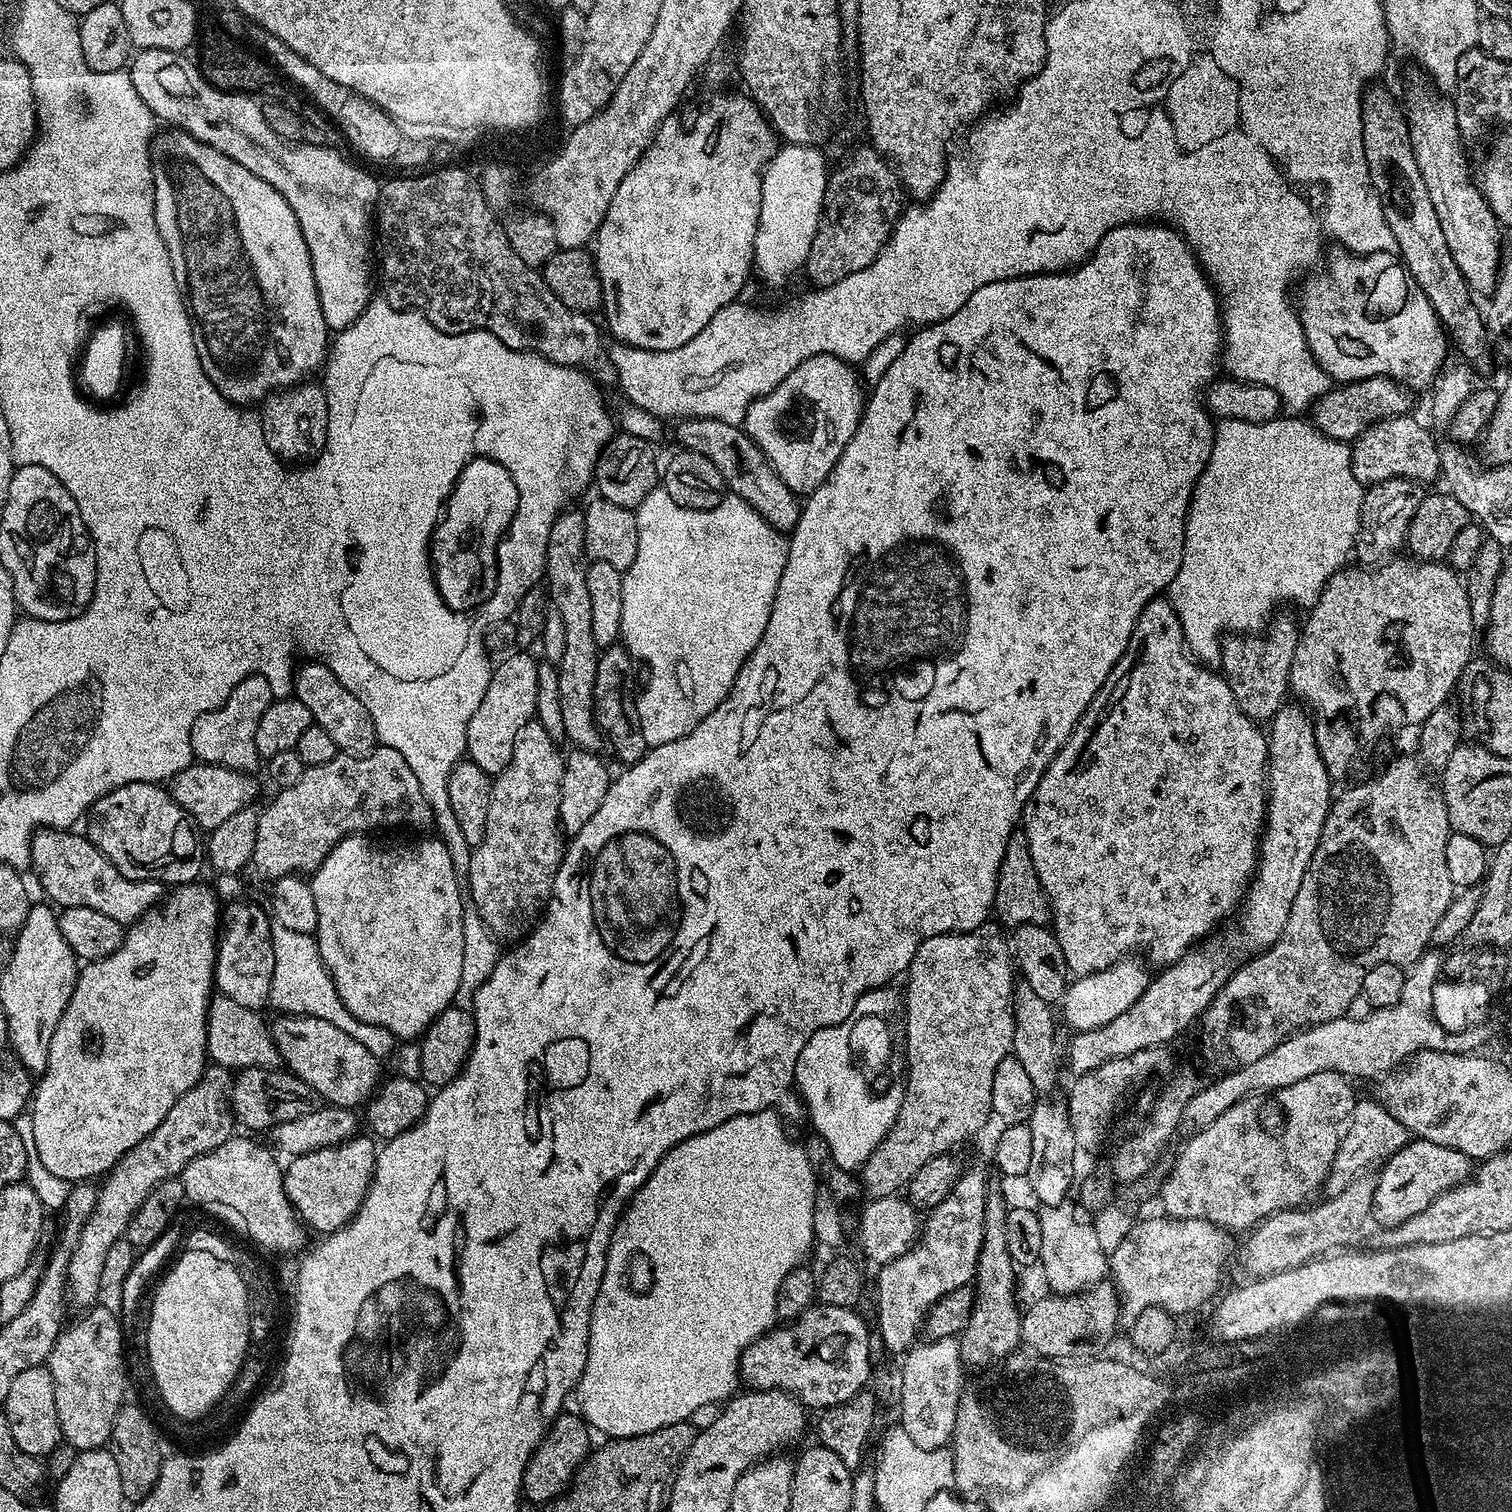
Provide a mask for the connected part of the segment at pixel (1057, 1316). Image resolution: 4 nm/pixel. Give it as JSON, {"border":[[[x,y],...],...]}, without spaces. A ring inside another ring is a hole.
{"border":[[[1101,1282],[1071,1294],[1047,1294],[1023,1309],[1020,1317],[1020,1339],[1034,1352],[1053,1358],[1092,1358],[1100,1347],[1116,1332],[1116,1323],[1122,1320],[1120,1294],[1115,1283]]]}

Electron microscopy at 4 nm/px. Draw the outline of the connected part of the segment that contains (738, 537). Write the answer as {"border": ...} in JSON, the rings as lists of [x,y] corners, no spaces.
{"border":[[[662,486],[653,488],[650,494],[635,508],[636,525],[638,526],[638,554],[634,554],[634,562],[623,573],[622,582],[622,626],[620,640],[637,661],[648,664],[648,681],[644,689],[639,689],[635,697],[636,713],[642,726],[642,738],[646,738],[649,748],[657,748],[666,742],[674,742],[690,730],[694,730],[704,721],[706,714],[714,710],[726,698],[726,694],[734,686],[734,678],[738,678],[738,670],[742,670],[744,661],[752,652],[753,644],[759,642],[766,630],[766,622],[770,618],[770,610],[774,602],[774,594],[778,590],[778,582],[782,578],[782,570],[788,557],[788,540],[785,533],[779,532],[770,522],[762,518],[742,498],[728,494],[724,501],[713,508],[687,508],[676,506],[674,498]]]}

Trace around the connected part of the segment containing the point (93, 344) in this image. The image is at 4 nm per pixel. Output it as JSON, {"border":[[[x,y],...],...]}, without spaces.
{"border":[[[112,305],[106,311],[87,322],[83,328],[83,337],[77,356],[77,367],[72,370],[72,389],[82,398],[88,396],[94,402],[100,402],[100,410],[105,413],[119,411],[124,404],[124,394],[130,386],[140,386],[140,360],[136,346],[140,346],[138,332],[130,334],[130,330],[141,328],[141,323],[135,320],[117,305]]]}

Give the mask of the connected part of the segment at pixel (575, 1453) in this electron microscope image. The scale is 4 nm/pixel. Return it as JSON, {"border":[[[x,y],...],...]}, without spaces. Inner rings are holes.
{"border":[[[561,1411],[560,1415],[552,1421],[552,1427],[545,1432],[536,1447],[536,1452],[530,1458],[530,1462],[524,1471],[524,1487],[522,1496],[533,1506],[547,1504],[549,1500],[561,1496],[564,1491],[573,1483],[576,1471],[580,1465],[588,1459],[590,1447],[588,1448],[589,1425],[583,1416],[575,1411]]]}

